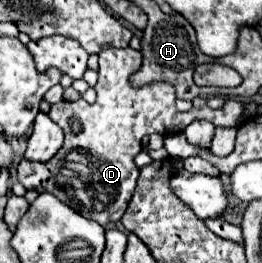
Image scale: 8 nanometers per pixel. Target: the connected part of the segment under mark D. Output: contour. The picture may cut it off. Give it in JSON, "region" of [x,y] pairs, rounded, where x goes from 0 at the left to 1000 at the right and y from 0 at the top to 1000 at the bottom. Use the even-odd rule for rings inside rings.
{"region":[[[492,175],[485,183],[401,183],[393,198],[378,198],[378,365],[370,365],[370,380],[355,395],[332,395],[324,380],[294,380],[294,388],[233,380],[195,403],[187,441],[202,464],[233,471],[233,487],[248,502],[248,548],[202,593],[202,608],[126,616],[126,608],[88,601],[73,616],[65,677],[103,722],[134,722],[149,738],[187,730],[187,738],[218,745],[240,776],[271,783],[286,806],[378,844],[385,859],[408,859],[416,844],[454,844],[485,798],[485,776],[508,745],[508,722],[515,722],[515,700],[531,677],[531,639],[515,631],[508,601],[546,570],[538,532],[553,517],[622,502],[622,494],[653,494],[653,510],[676,510],[676,502],[698,502],[706,479],[729,471],[737,456],[798,456],[821,479],[897,479],[897,456],[935,418],[935,403],[920,388],[859,380],[851,411],[836,411],[836,418],[737,411],[729,426],[683,426],[668,411],[668,335],[653,335],[653,319],[592,312],[592,319],[561,319],[546,335],[508,335],[492,319],[492,289],[531,266],[531,243],[538,243],[538,198],[523,198]],[[233,608],[332,608],[332,616],[263,631],[256,616],[233,616]]]}

